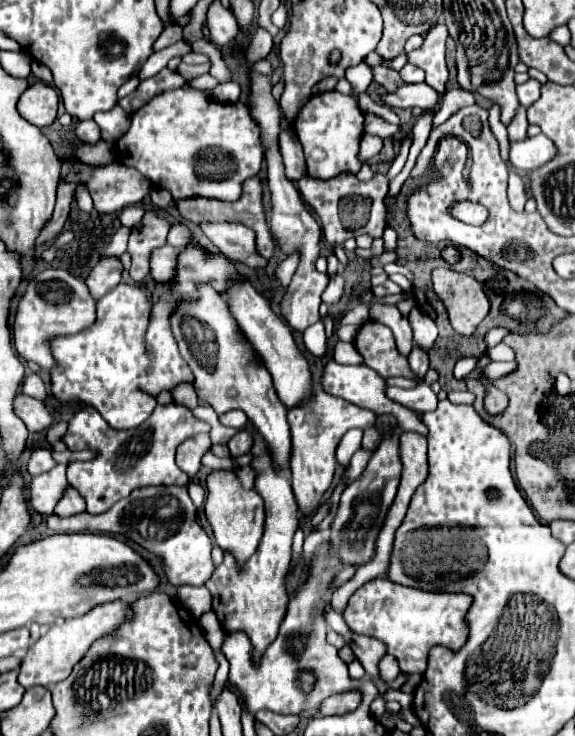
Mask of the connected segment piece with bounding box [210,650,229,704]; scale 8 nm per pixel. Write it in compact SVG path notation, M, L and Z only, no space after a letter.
M214 650L214 655L216 656L216 660L218 662L219 667L215 674L215 680L213 683L213 688L210 693L212 704L215 702L222 689L227 684L227 678L229 673L229 663L226 660L225 656L222 652Z

